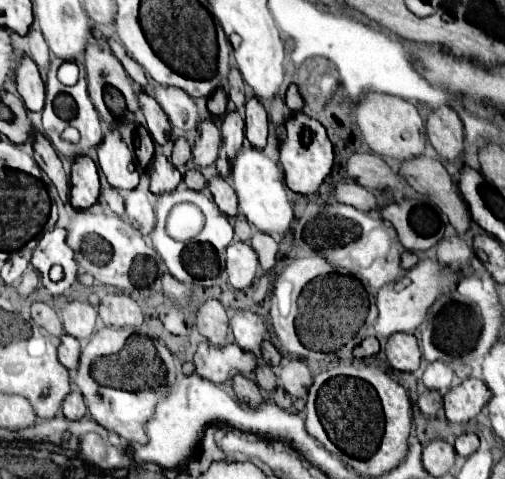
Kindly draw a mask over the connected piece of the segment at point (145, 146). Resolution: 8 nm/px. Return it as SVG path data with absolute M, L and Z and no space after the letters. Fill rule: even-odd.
M139 126L137 134L139 134L139 144L135 146L135 154L137 154L139 164L145 168L149 164L149 160L153 158L153 140L145 126Z

